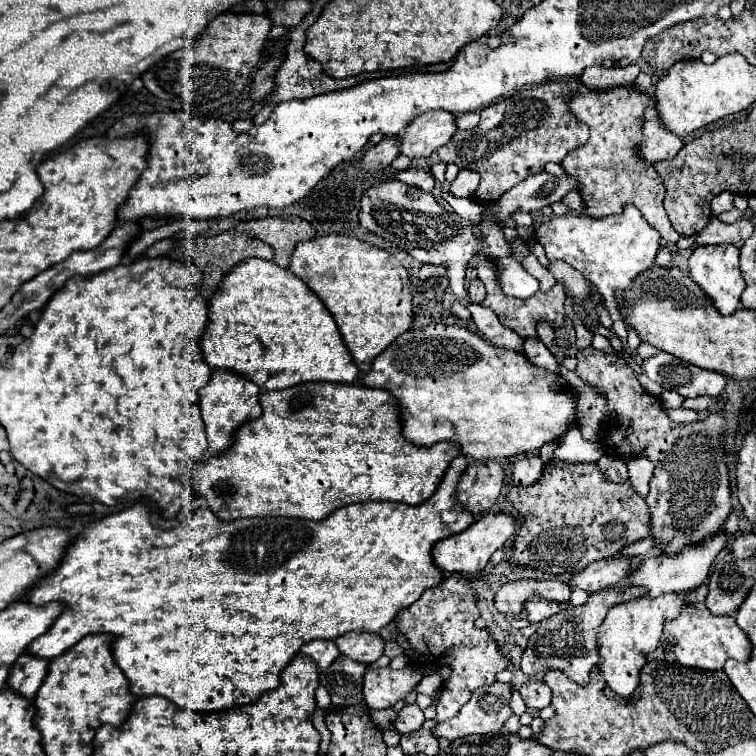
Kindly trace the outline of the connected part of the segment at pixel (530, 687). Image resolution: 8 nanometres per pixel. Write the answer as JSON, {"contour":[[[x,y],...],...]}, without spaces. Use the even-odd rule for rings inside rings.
{"contour":[[[528,679],[518,691],[520,691],[524,703],[532,709],[544,709],[550,705],[550,695],[552,695],[550,687],[538,679]]]}

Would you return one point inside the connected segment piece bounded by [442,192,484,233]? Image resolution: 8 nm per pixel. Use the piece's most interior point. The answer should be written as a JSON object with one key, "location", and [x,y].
{"location":[469,209]}

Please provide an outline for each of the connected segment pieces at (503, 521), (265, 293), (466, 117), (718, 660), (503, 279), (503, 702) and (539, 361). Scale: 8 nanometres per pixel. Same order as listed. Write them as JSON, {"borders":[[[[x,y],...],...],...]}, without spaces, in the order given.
{"borders":[[[[484,513],[480,515],[468,529],[464,529],[458,535],[450,535],[450,539],[440,541],[434,549],[432,549],[432,557],[434,563],[438,567],[442,567],[442,571],[446,573],[478,573],[486,567],[486,563],[490,561],[492,553],[496,549],[500,549],[512,535],[516,533],[516,517],[508,515],[508,513]]],[[[246,259],[238,263],[222,279],[218,291],[208,301],[208,309],[208,329],[202,335],[202,353],[212,369],[230,369],[266,391],[286,389],[308,381],[354,383],[360,373],[324,303],[304,285],[304,281],[294,277],[290,269],[274,265],[274,261]]],[[[468,111],[468,113],[458,115],[458,125],[464,131],[472,131],[478,125],[478,121],[480,121],[480,115],[476,111]]],[[[690,603],[682,609],[678,619],[664,623],[664,633],[656,651],[648,653],[648,659],[662,659],[678,663],[684,667],[704,669],[704,671],[722,671],[726,659],[748,661],[752,643],[746,633],[736,625],[734,617],[714,615],[706,609],[704,603]]],[[[496,259],[498,261],[498,279],[506,295],[512,297],[530,297],[538,291],[540,283],[524,271],[524,267],[514,259]]],[[[492,683],[490,687],[474,689],[472,699],[458,711],[456,717],[436,723],[434,737],[446,737],[450,741],[466,735],[498,733],[504,721],[512,715],[510,709],[510,683]]],[[[526,339],[524,341],[524,355],[528,357],[530,363],[534,363],[534,365],[546,369],[546,371],[560,373],[558,361],[554,359],[554,355],[546,349],[546,345],[540,339]]]]}

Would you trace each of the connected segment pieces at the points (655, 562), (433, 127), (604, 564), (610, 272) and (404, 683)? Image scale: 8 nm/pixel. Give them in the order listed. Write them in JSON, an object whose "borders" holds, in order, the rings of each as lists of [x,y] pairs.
{"borders":[[[[720,529],[718,533],[706,537],[706,541],[696,543],[696,545],[686,545],[678,555],[674,557],[666,557],[664,553],[648,557],[630,577],[632,585],[644,585],[650,589],[650,597],[658,597],[664,593],[686,593],[690,589],[696,589],[698,585],[702,585],[708,579],[708,571],[712,561],[716,559],[716,555],[724,549],[724,545],[732,539],[732,535],[726,529]]],[[[444,109],[424,113],[406,127],[406,133],[400,135],[400,151],[410,159],[430,157],[430,153],[434,153],[440,145],[446,145],[456,131],[458,125],[454,113]]],[[[614,555],[614,557],[590,563],[584,571],[574,575],[574,579],[568,585],[594,593],[606,587],[614,587],[616,583],[626,579],[628,573],[630,573],[630,557]]],[[[626,205],[620,215],[610,215],[610,217],[564,215],[564,217],[544,219],[540,225],[536,225],[534,237],[538,243],[542,243],[542,247],[546,249],[546,257],[550,261],[562,259],[570,263],[596,287],[596,291],[600,291],[614,321],[612,331],[620,337],[620,341],[626,341],[628,329],[618,309],[614,291],[628,289],[630,281],[654,263],[654,257],[660,249],[660,233],[648,225],[640,209],[634,205]]],[[[408,665],[400,671],[384,667],[368,667],[364,673],[364,701],[370,709],[388,709],[396,701],[404,699],[422,679],[418,667]]]]}

